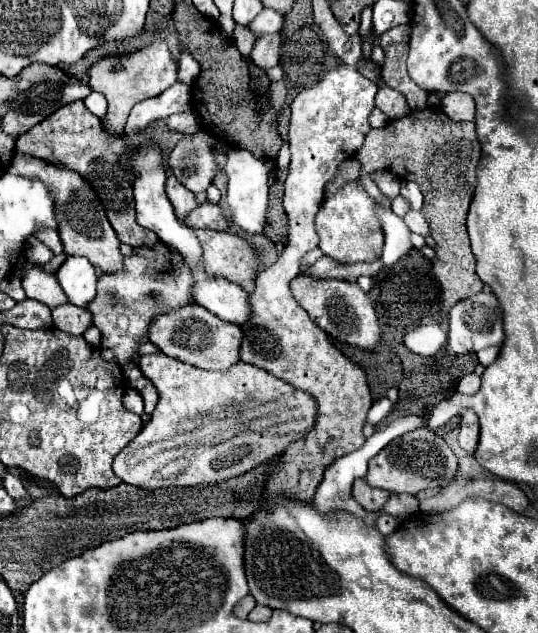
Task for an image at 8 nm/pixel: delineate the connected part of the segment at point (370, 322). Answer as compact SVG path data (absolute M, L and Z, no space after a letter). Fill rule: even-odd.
M299 274L291 280L291 292L299 306L309 314L309 318L325 330L331 338L363 348L375 350L381 340L381 326L375 314L375 308L369 296L359 288L357 282L343 282L343 280L315 280L305 274Z

